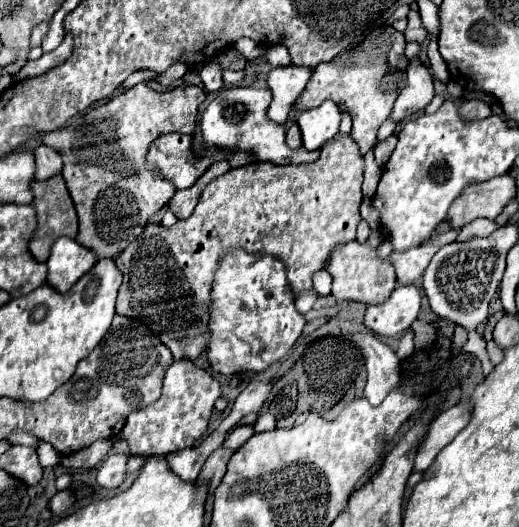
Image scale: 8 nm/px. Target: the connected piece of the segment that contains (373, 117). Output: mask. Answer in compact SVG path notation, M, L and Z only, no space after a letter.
M386 27L380 33L372 33L370 43L368 37L350 51L344 51L330 63L322 63L314 69L312 79L308 81L302 97L296 101L298 109L318 107L322 101L332 99L340 111L346 111L352 117L352 139L358 143L360 153L366 155L370 147L376 145L378 127L390 117L392 105L398 93L406 85L406 69L408 57L404 57L406 39L404 33L394 27Z

